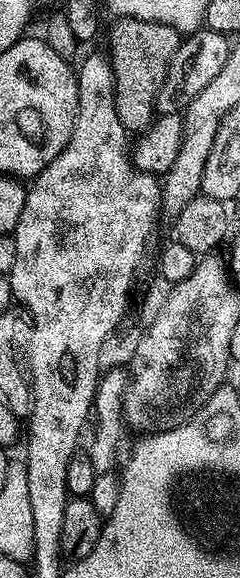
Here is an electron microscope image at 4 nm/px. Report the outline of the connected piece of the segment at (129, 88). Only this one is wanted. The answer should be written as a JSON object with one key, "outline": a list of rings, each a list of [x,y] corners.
{"outline":[[[139,18],[113,19],[110,26],[110,52],[108,59],[114,73],[114,103],[116,112],[128,132],[141,132],[154,121],[154,97],[158,85],[166,75],[166,65],[176,52],[180,41],[178,31],[159,22]]]}

